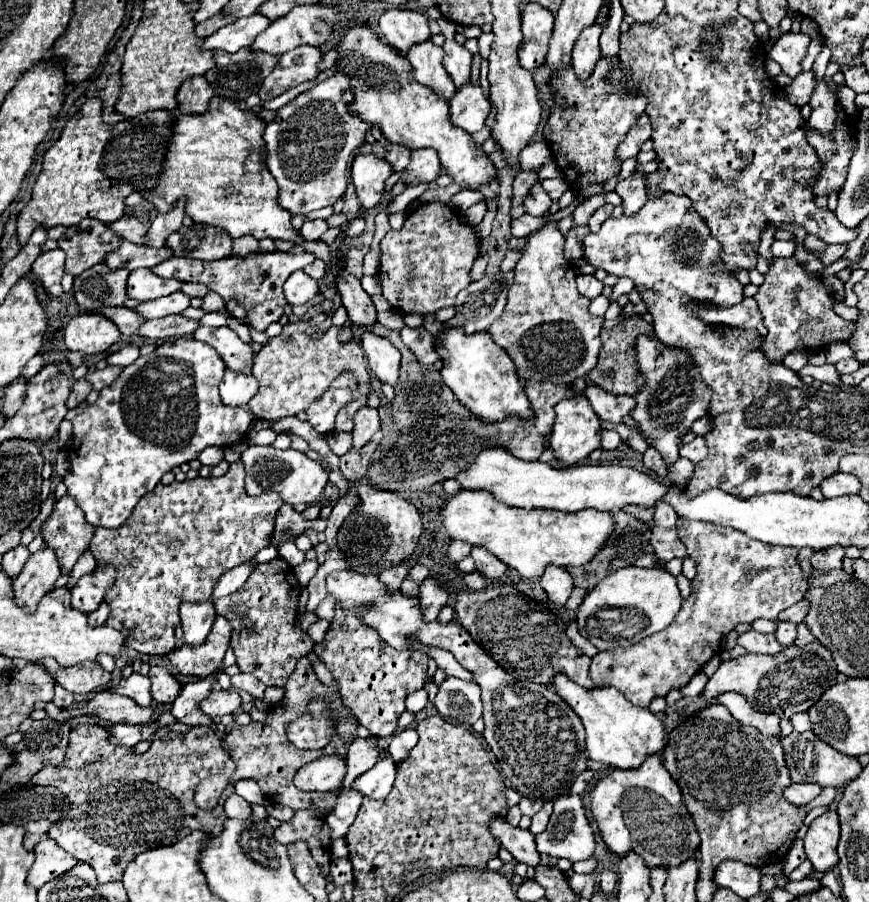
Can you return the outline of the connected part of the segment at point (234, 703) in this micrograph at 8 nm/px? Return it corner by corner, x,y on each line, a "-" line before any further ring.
213,690
203,702
201,710
209,718
219,718
225,714
235,714
241,708
241,696
237,692
227,690

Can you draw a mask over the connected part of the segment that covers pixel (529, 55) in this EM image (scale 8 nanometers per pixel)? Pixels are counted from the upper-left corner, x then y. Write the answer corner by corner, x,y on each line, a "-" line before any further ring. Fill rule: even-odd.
525,4
521,12
521,30
523,30
523,44
519,48
519,64
525,70
535,70
545,62
549,50
549,38
553,32
553,14
535,4

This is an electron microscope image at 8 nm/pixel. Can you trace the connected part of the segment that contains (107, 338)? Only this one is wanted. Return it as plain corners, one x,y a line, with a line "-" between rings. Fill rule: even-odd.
79,314
67,324
63,340
71,352
101,354
107,352
119,340
119,336
119,328
105,316

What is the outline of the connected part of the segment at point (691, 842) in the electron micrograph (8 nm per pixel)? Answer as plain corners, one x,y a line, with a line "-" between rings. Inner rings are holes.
649,756
641,768
637,770
613,770
607,776
603,776
593,790
589,792
591,798
591,812
599,824
601,836
607,844
607,848
623,858
627,852
635,852
645,860
647,868
671,868
677,864
683,864
687,858
695,858
699,850
699,832
695,832
693,818
689,810
683,806
681,788
671,778
667,768
663,766
659,756

